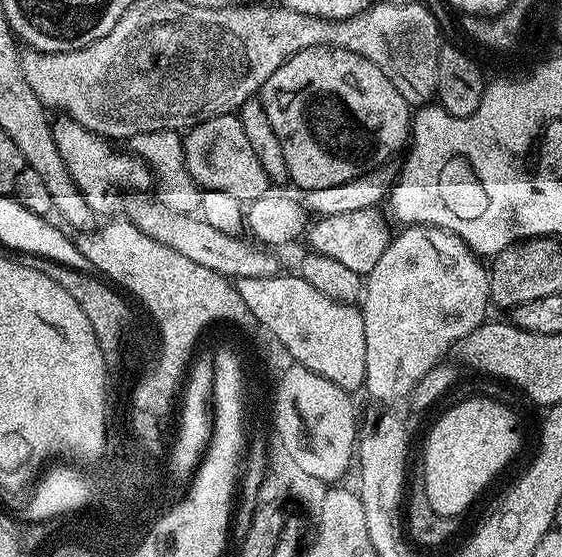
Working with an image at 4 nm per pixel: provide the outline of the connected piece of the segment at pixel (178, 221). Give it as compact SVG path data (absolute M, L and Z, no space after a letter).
M138 199L130 207L129 222L134 223L148 237L160 241L160 245L168 245L168 249L176 249L176 253L184 253L196 261L196 265L204 265L204 269L212 269L226 276L231 281L248 277L276 277L280 274L278 259L268 246L245 243L245 238L220 233L220 229L212 229L200 217L193 214L178 214L161 202L153 203L150 199Z

